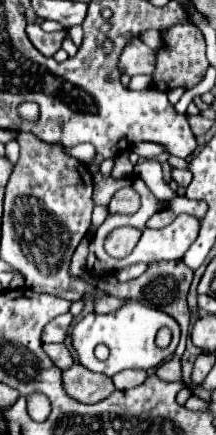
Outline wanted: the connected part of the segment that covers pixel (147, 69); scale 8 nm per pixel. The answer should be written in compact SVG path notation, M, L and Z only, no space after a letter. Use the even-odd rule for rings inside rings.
M131 38L119 56L119 70L125 76L151 74L155 68L155 52L139 38Z

